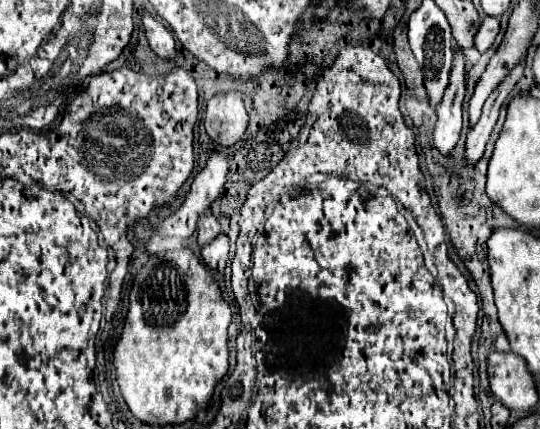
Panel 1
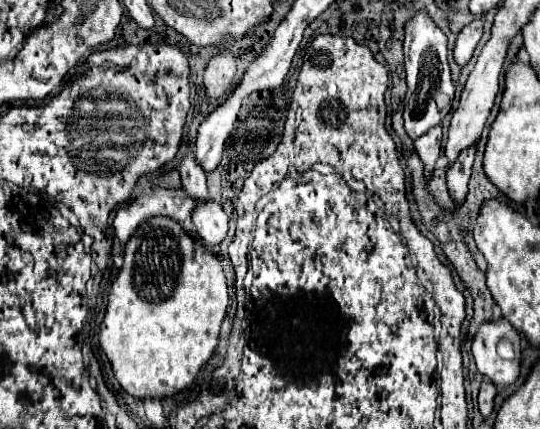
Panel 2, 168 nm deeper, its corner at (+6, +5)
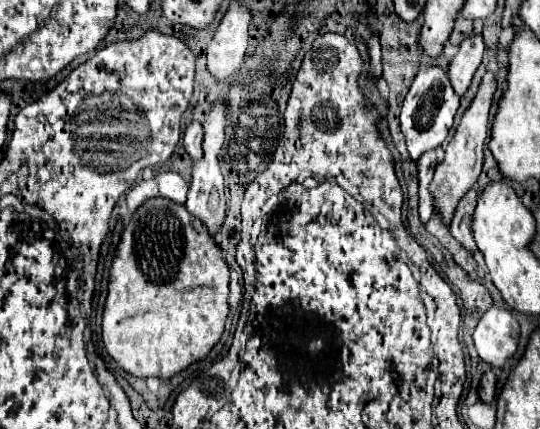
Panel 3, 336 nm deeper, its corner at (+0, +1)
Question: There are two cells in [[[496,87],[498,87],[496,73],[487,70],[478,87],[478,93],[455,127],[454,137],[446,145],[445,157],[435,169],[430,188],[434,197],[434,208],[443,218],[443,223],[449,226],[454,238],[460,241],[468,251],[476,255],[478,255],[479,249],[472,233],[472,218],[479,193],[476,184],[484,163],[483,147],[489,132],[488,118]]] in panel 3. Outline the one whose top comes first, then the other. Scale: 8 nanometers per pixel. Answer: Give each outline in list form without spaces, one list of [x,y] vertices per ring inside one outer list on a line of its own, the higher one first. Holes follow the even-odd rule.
[[[487,70],[486,74],[482,77],[482,83],[478,87],[478,93],[476,93],[474,100],[470,103],[468,109],[464,111],[462,119],[460,119],[459,124],[455,127],[456,133],[454,133],[454,137],[446,145],[445,157],[436,167],[433,179],[431,180],[430,191],[434,197],[434,208],[439,212],[446,226],[449,226],[449,223],[451,223],[454,211],[457,209],[462,196],[468,190],[471,190],[473,186],[476,186],[478,177],[480,176],[484,163],[484,141],[486,141],[489,132],[488,118],[490,117],[490,108],[493,104],[496,87],[498,87],[496,73]]]
[[[473,186],[460,199],[457,209],[454,211],[453,219],[449,223],[450,232],[468,251],[478,255],[479,249],[472,233],[472,218],[476,208],[478,188]]]

